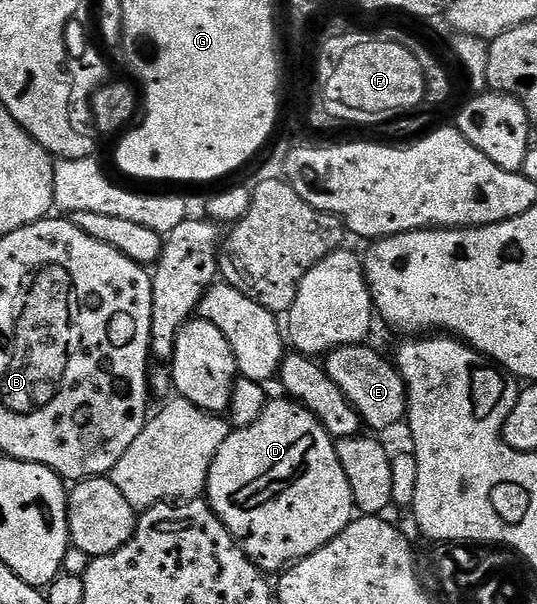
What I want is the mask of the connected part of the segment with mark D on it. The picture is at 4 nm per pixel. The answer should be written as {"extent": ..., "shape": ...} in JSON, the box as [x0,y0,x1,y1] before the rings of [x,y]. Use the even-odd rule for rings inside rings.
{"extent":[206,396,354,572],"shape":[[[287,396],[279,397],[273,397],[268,405],[265,406],[262,414],[252,424],[241,426],[229,432],[222,444],[222,448],[218,448],[218,452],[210,464],[206,487],[206,500],[211,504],[212,510],[226,524],[226,528],[236,537],[237,542],[244,547],[244,551],[248,553],[249,560],[265,572],[273,572],[272,570],[276,570],[275,572],[283,571],[291,566],[292,563],[299,562],[300,559],[318,552],[323,546],[330,544],[330,540],[338,537],[354,520],[354,503],[350,492],[350,480],[346,480],[346,472],[342,472],[342,464],[338,460],[338,452],[332,435],[325,430],[322,423],[305,406]]]}

